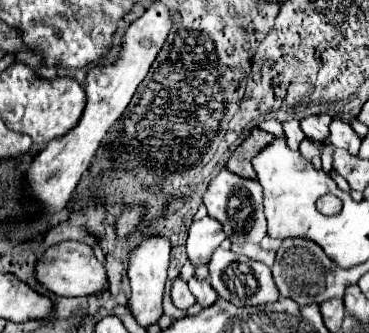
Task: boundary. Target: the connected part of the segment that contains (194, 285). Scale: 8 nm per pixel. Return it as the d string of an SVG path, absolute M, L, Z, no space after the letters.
M191 277L189 279L189 289L195 295L197 303L201 303L203 307L209 307L211 303L217 301L217 295L215 295L215 291L213 291L213 287L211 287L211 283L207 279L195 279L195 277Z

